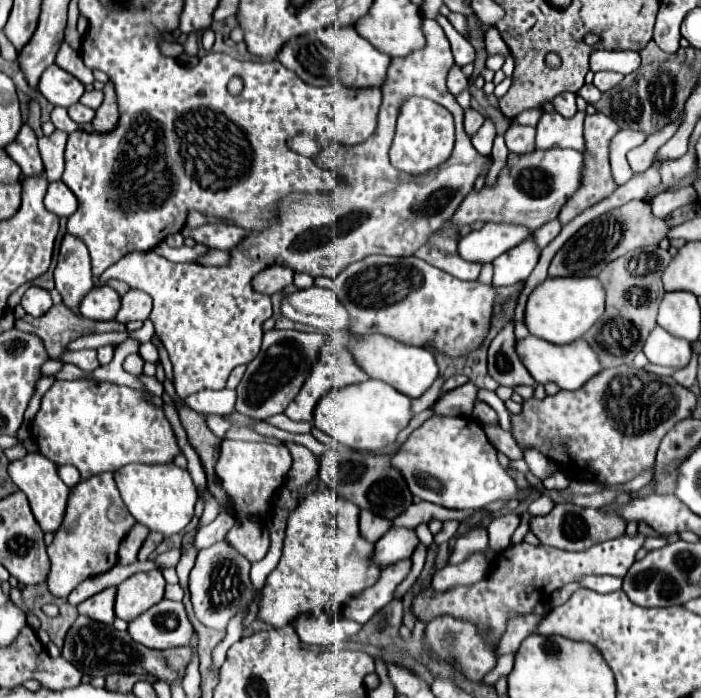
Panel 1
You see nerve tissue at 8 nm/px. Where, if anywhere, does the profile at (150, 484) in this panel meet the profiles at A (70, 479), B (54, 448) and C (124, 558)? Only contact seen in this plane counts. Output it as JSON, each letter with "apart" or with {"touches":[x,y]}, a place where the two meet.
{"A":"apart","B":{"touches":[144,463]},"C":{"touches":[144,525]}}

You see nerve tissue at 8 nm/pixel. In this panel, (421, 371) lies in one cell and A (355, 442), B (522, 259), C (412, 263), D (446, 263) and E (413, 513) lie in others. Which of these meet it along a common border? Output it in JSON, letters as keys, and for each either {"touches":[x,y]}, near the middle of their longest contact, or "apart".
{"A":{"touches":[391,386]},"B":"apart","C":{"touches":[393,338]},"D":"apart","E":"apart"}

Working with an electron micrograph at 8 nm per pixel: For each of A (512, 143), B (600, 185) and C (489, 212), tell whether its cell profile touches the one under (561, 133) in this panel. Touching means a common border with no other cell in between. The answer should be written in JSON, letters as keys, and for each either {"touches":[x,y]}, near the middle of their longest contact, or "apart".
{"A":{"touches":[534,138]},"B":{"touches":[583,133]},"C":{"touches":[560,147]}}

